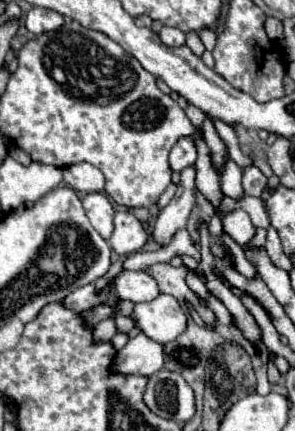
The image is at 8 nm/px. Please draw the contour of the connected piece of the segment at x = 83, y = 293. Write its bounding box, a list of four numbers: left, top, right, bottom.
[62,285,108,313]

